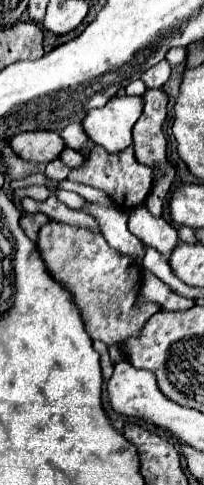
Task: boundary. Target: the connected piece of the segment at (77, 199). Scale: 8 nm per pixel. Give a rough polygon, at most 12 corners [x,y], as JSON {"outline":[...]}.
{"outline":[[62,190],[62,201],[68,208],[81,210],[86,203],[81,196]]}

